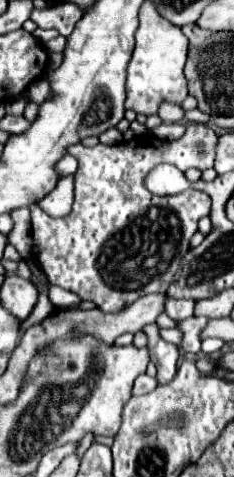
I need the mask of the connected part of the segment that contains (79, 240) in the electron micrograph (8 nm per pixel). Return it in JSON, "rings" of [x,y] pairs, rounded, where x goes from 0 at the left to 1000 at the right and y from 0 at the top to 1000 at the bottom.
{"rings":[[[808,258],[791,283],[756,296],[697,296],[697,291],[671,291],[662,283],[603,283],[603,287],[568,287],[560,296],[526,296],[526,300],[500,300],[500,304],[440,304],[440,300],[415,300],[406,308],[363,308],[363,304],[303,304],[286,308],[286,321],[312,325],[329,338],[338,338],[338,354],[321,363],[321,426],[312,426],[312,442],[303,451],[269,455],[269,459],[226,459],[209,455],[201,447],[184,447],[158,430],[132,430],[132,468],[141,468],[141,543],[158,547],[158,556],[184,564],[192,581],[226,593],[226,597],[252,597],[321,618],[346,623],[346,631],[397,631],[432,652],[449,656],[500,656],[517,648],[534,648],[543,639],[560,639],[568,631],[585,631],[603,618],[628,618],[628,614],[705,614],[739,577],[756,572],[765,564],[765,551],[774,551],[774,539],[799,530],[808,522],[808,501],[816,493],[842,484],[842,463],[876,451],[893,451],[893,438],[902,438],[902,417],[893,409],[876,409],[868,400],[833,400],[833,396],[808,396],[808,400],[782,400],[756,409],[756,417],[705,417],[705,413],[671,413],[654,409],[628,392],[620,392],[620,367],[679,342],[731,342],[748,346],[756,354],[782,354],[795,358],[808,352],[842,352],[855,358],[910,352],[919,335],[919,304],[927,304],[927,283],[885,266],[885,262],[850,262],[850,258]]]}

